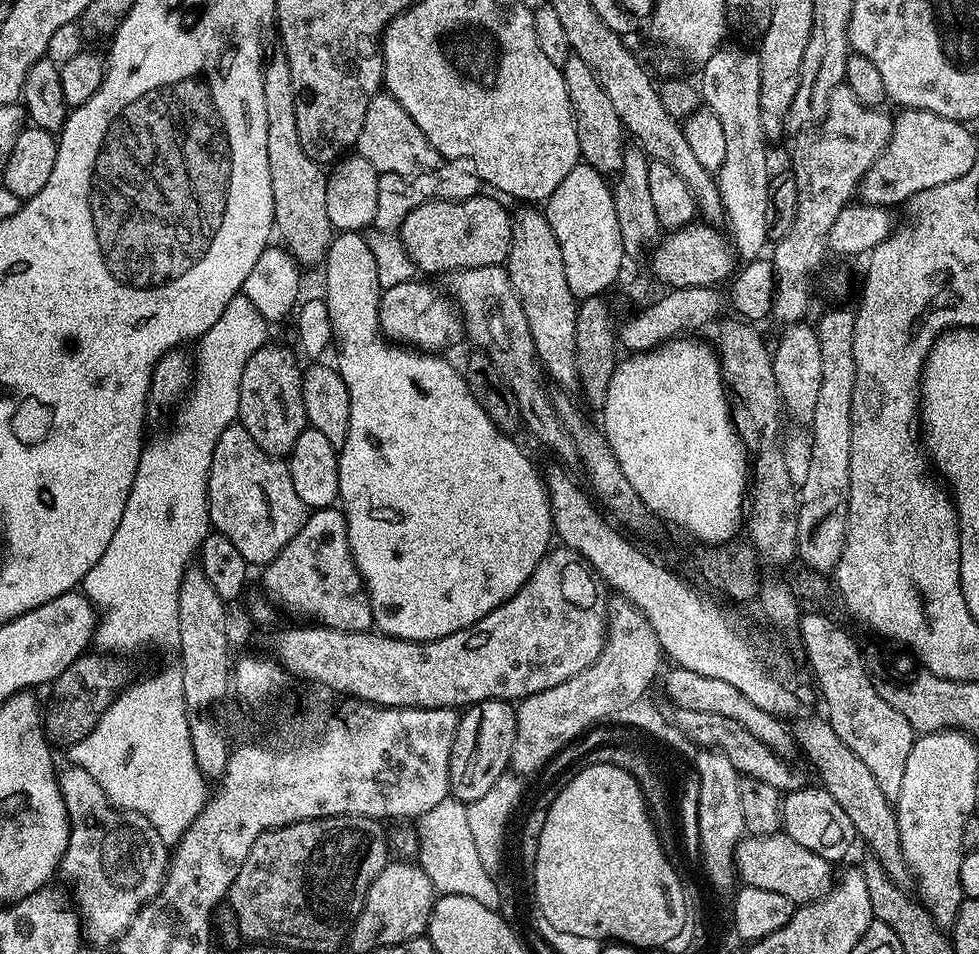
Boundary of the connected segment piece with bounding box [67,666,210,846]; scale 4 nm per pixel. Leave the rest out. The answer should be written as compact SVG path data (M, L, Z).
M179 667L164 668L137 684L129 683L102 714L98 726L67 749L69 761L102 786L114 807L145 816L169 846L180 841L210 795L194 758L188 713Z

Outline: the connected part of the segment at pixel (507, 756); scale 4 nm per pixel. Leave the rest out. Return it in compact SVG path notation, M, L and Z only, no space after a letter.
M483 700L463 709L458 730L454 734L454 746L450 746L450 782L448 783L450 796L460 800L464 805L470 805L478 798L482 798L482 794L486 794L486 790L490 790L490 786L494 786L494 782L498 782L498 778L502 778L509 771L515 737L516 710L509 701Z

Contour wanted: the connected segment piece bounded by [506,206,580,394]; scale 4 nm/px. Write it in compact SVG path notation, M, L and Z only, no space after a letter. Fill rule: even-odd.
M539 207L517 208L520 209L511 213L512 241L506 261L508 277L522 302L522 310L526 310L526 322L534 338L536 358L541 369L553 385L556 383L560 387L557 389L576 394L580 390L574 350L578 301L574 294L570 294L570 285L566 283L562 250L558 250L558 238L554 238L554 230L550 230L550 222Z

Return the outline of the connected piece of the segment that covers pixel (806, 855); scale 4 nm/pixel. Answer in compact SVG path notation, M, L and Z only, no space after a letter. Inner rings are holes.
M782 830L770 836L745 835L736 848L736 875L741 885L758 887L760 890L770 890L785 895L796 906L811 904L813 900L821 900L823 896L831 892L834 883L832 868L834 868L833 861L806 850L806 846L794 842L794 838L790 838Z

